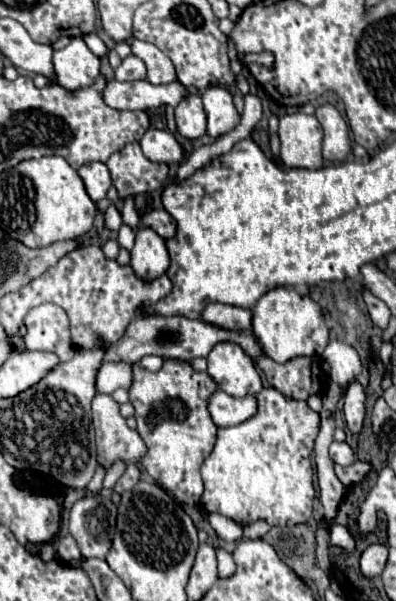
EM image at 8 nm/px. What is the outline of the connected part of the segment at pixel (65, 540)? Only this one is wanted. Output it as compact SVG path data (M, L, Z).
M66 535L66 537L62 537L62 539L58 541L56 553L58 553L58 557L60 557L62 561L66 561L66 563L78 561L78 559L82 557L82 553L80 553L78 545L74 543L74 537L72 537L72 535Z

